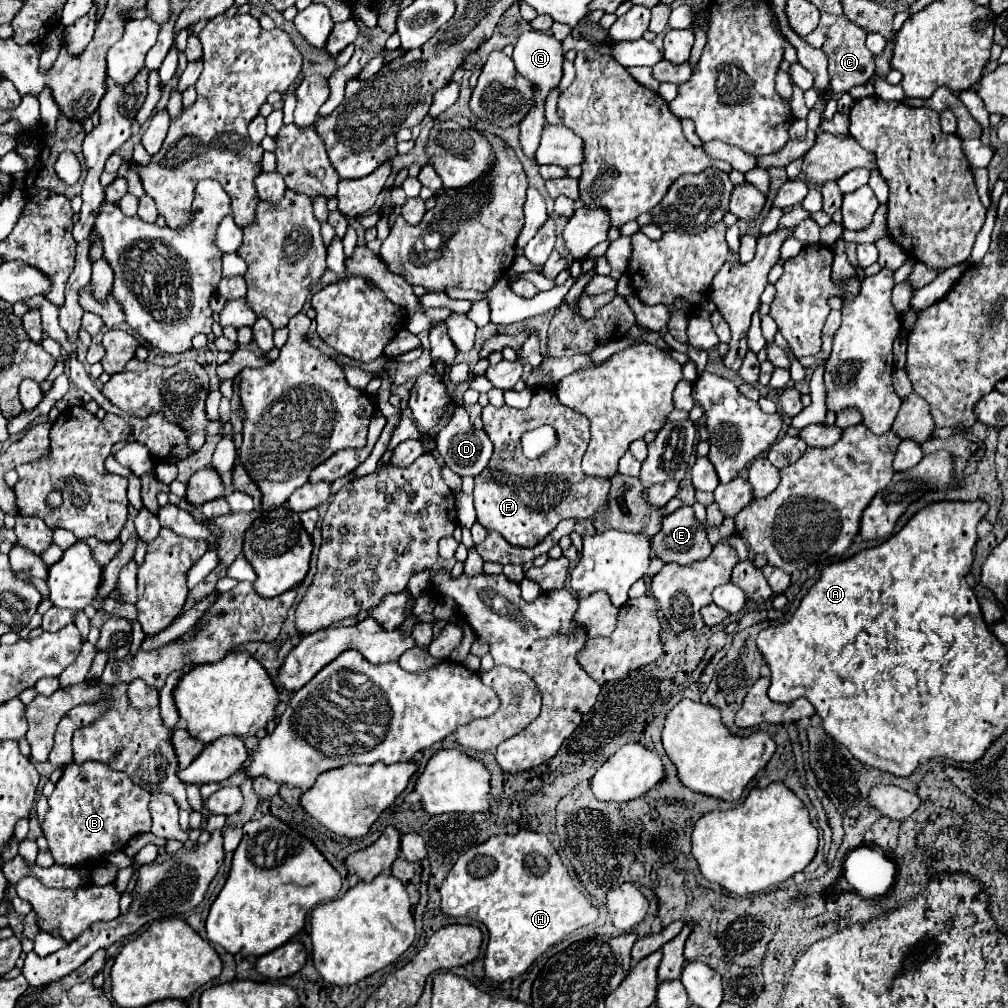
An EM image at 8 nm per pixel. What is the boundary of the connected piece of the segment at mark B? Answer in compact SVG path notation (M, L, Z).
M97 762L69 764L55 784L55 792L49 798L49 812L43 822L43 832L55 864L79 866L99 862L97 858L125 848L131 836L151 830L147 804L149 792L133 784L123 772L109 770L105 764Z

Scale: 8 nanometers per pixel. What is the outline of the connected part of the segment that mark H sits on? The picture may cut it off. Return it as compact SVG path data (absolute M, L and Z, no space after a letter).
M521 830L515 836L491 836L487 842L467 850L441 884L441 912L445 916L463 916L487 926L489 942L483 958L485 976L493 982L505 982L521 976L549 946L563 940L577 928L593 924L599 916L597 908L575 888L567 868L561 864L559 854L547 836Z

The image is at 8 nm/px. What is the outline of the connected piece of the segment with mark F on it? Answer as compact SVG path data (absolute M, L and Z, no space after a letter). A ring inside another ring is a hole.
M539 386L533 392L531 404L525 410L487 404L483 408L483 424L495 452L487 468L475 476L475 510L477 522L487 530L499 532L513 546L539 544L563 518L589 520L609 508L607 478L587 476L581 470L581 456L589 442L589 422L579 412L565 408L555 394L553 386ZM549 424L557 430L559 446L539 460L525 458L521 450L521 434L529 428Z

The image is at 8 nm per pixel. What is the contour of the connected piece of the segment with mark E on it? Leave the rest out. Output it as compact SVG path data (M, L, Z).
M681 506L663 518L661 532L651 538L651 548L653 556L667 564L691 564L705 560L713 550L703 524L695 518L691 506Z

